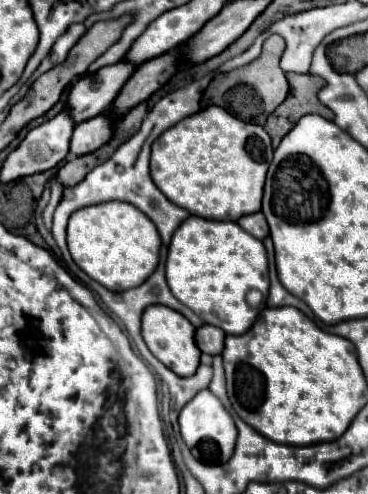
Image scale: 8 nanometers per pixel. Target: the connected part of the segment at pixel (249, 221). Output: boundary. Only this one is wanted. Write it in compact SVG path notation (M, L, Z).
M254 212L254 214L242 216L238 220L238 226L242 226L248 234L252 234L258 240L264 240L268 236L268 224L266 224L262 212Z

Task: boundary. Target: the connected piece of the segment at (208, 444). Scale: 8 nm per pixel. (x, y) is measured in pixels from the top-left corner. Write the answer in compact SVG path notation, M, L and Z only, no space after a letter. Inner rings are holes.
M202 390L200 394L196 394L180 410L178 424L180 424L182 440L192 450L194 458L198 458L200 462L210 464L210 466L220 466L230 460L230 456L234 452L234 444L236 444L236 426L234 426L232 416L224 410L222 402L210 390Z

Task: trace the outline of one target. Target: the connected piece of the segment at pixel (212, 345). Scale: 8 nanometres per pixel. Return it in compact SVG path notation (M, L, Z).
M202 324L200 328L196 328L194 340L196 340L196 346L202 352L214 356L214 354L220 354L222 352L222 348L224 348L224 336L226 334L220 328L210 326L210 324Z

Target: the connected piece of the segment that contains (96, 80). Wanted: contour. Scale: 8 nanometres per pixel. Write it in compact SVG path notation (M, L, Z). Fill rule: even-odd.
M118 62L106 68L100 68L96 74L88 74L76 82L66 96L64 110L74 114L74 124L86 122L86 118L94 118L94 114L102 114L108 110L112 100L124 82L132 76L136 66Z

